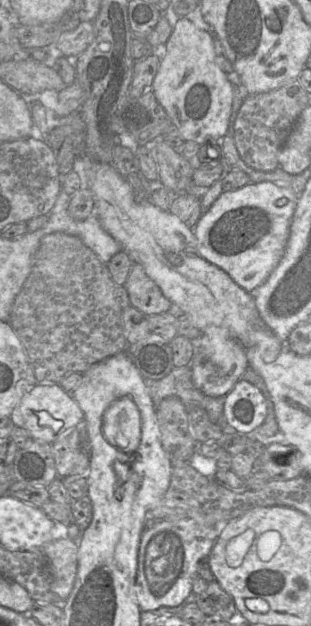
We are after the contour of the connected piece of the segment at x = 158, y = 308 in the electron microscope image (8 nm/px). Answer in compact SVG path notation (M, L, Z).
M133 263L124 287L128 292L130 305L145 316L167 313L173 305L138 263Z

